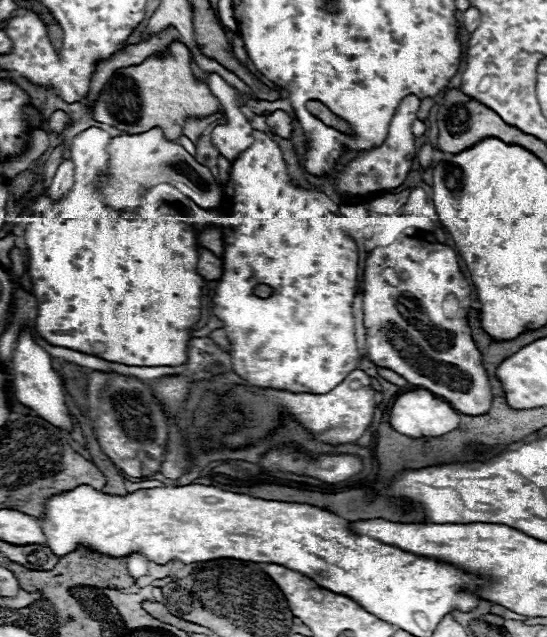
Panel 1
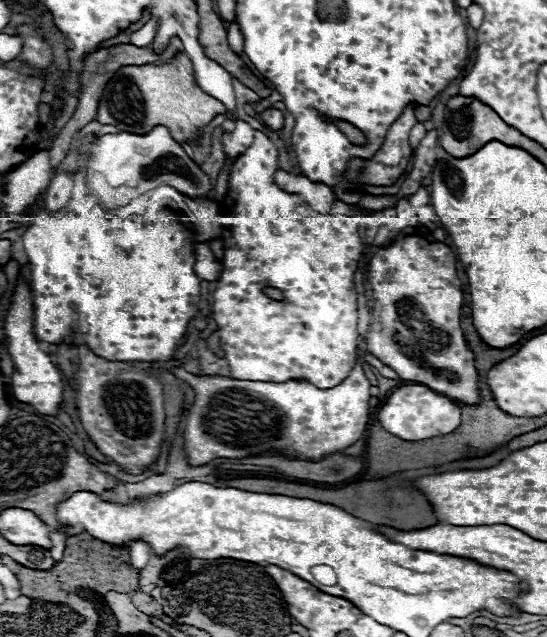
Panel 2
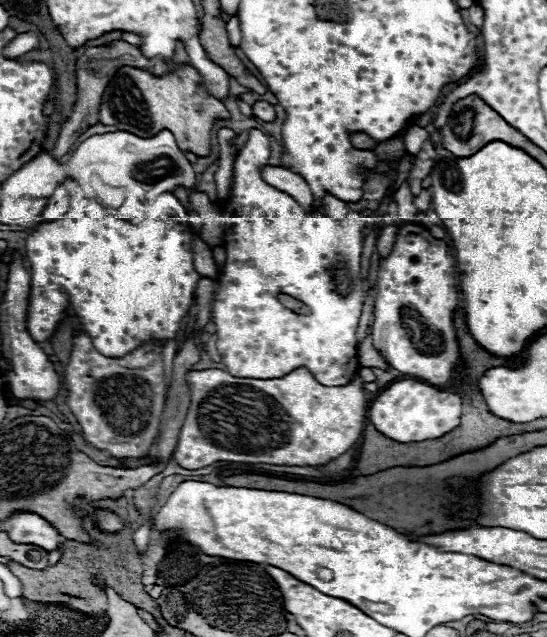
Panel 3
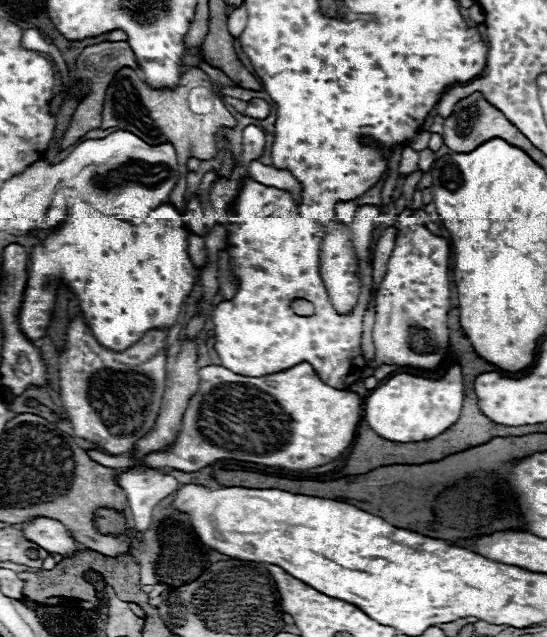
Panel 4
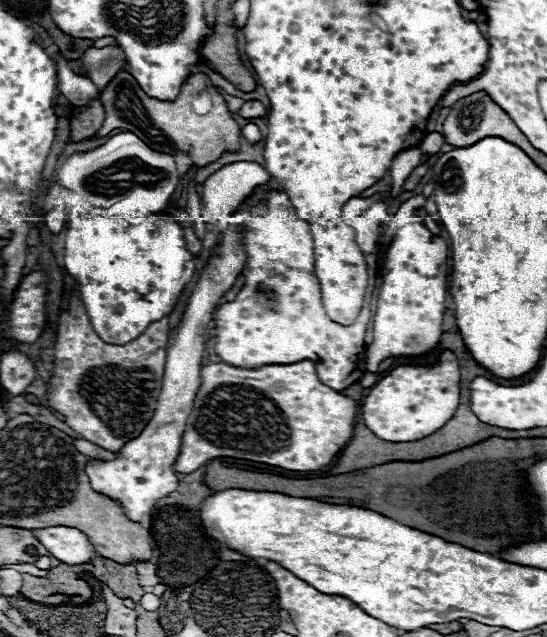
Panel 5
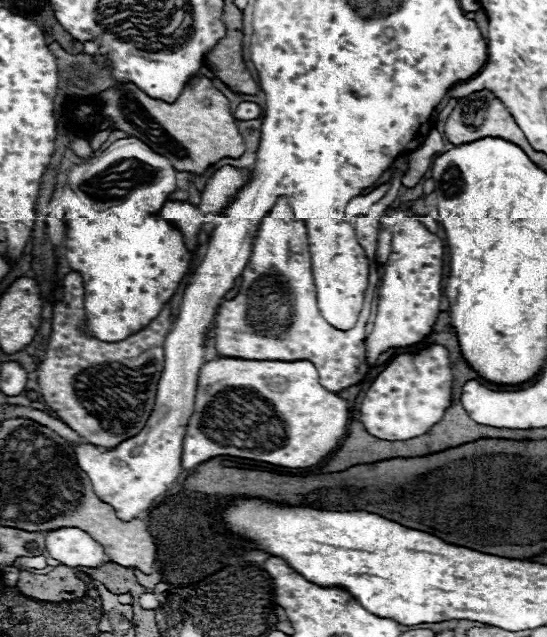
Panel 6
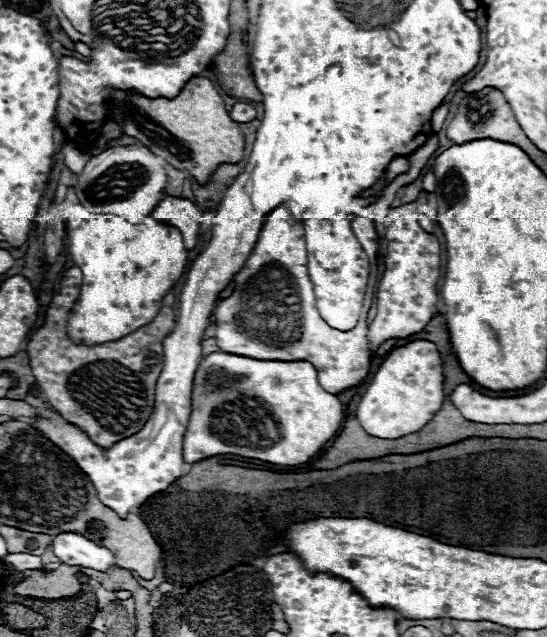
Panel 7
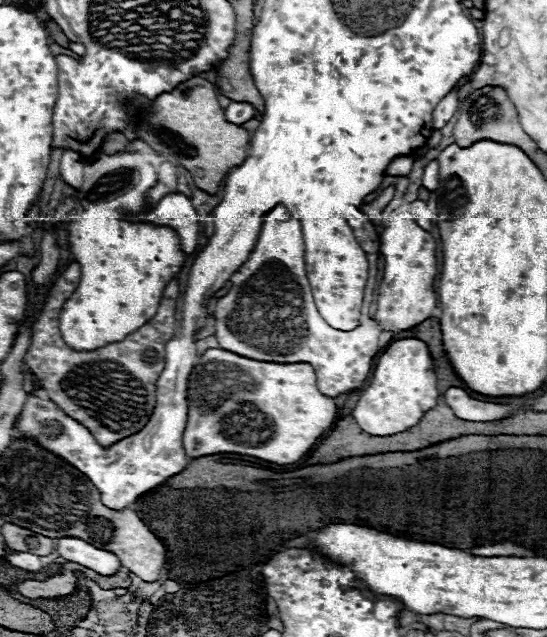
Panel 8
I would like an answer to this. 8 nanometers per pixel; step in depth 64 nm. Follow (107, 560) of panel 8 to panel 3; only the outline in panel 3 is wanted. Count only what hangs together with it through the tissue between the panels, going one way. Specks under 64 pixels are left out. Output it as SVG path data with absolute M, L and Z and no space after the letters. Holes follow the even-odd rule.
M12 512L4 524L12 542L32 542L48 552L60 544L60 534L34 512Z

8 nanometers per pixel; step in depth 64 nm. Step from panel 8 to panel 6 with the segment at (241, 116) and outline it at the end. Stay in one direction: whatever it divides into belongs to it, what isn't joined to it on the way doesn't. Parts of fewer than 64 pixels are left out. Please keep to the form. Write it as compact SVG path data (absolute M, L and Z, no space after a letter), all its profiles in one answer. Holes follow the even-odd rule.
M242 102L234 112L236 120L254 120L254 118L260 118L260 116L262 116L262 108L254 102Z

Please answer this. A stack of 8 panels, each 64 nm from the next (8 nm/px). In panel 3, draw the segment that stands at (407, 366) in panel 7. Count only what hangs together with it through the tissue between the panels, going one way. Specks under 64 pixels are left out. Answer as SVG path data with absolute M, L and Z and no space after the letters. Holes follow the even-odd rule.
M410 378L390 384L368 408L368 420L376 426L376 430L396 442L420 442L424 438L440 438L460 424L460 414L462 398L456 390L440 390L426 382Z

